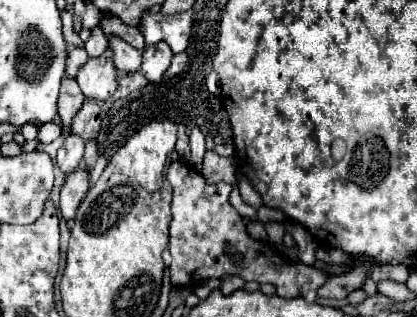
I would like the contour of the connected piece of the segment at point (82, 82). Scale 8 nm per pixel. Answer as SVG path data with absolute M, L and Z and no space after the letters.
M110 50L100 58L88 58L88 62L78 70L76 80L86 98L108 100L116 90L116 68Z

